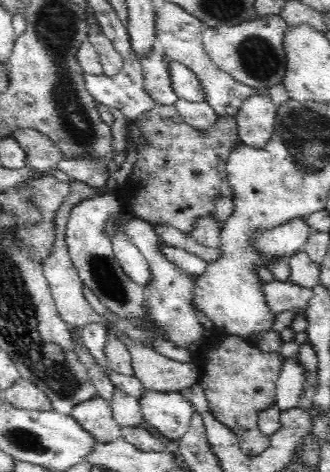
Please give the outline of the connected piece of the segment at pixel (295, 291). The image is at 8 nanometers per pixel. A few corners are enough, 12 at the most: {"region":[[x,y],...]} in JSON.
{"region":[[290,281],[264,283],[274,314],[304,310],[314,288]]}

